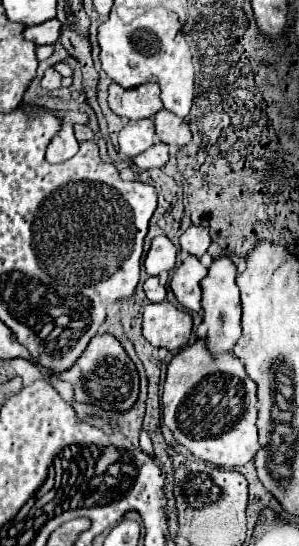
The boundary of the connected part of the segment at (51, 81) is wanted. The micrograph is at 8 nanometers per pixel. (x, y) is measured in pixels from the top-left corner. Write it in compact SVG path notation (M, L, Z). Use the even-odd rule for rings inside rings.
M49 67L49 69L45 71L45 75L43 75L43 79L41 79L39 85L41 85L43 89L47 89L47 91L53 91L53 89L61 87L61 75Z

